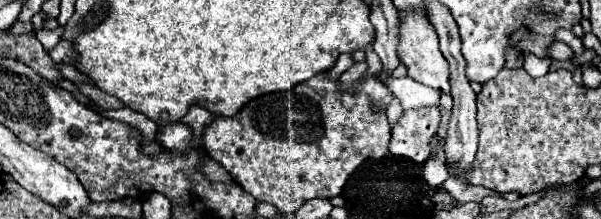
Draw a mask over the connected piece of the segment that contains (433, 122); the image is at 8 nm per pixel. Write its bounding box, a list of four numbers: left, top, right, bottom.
[388,106,440,164]

